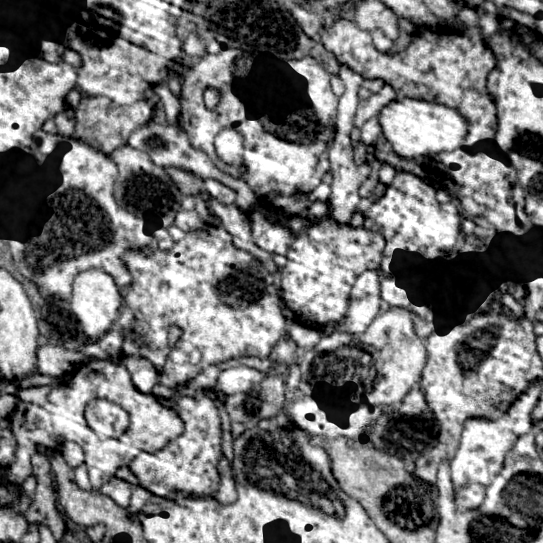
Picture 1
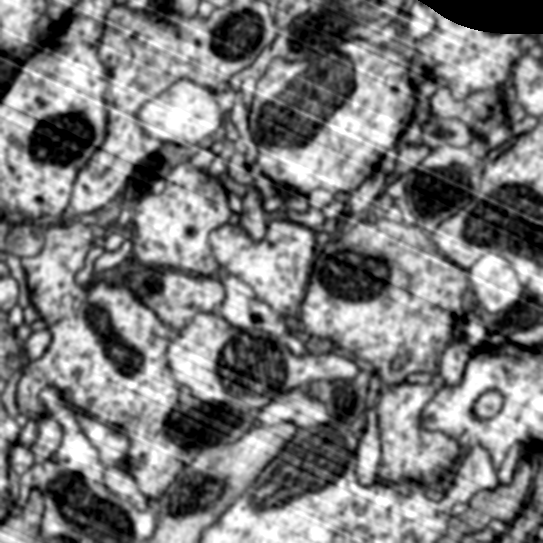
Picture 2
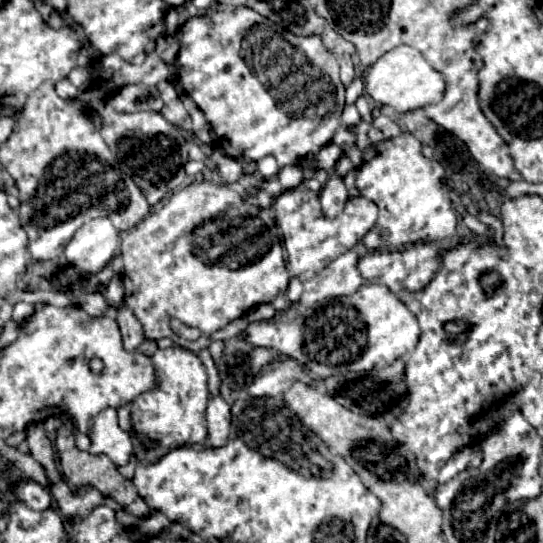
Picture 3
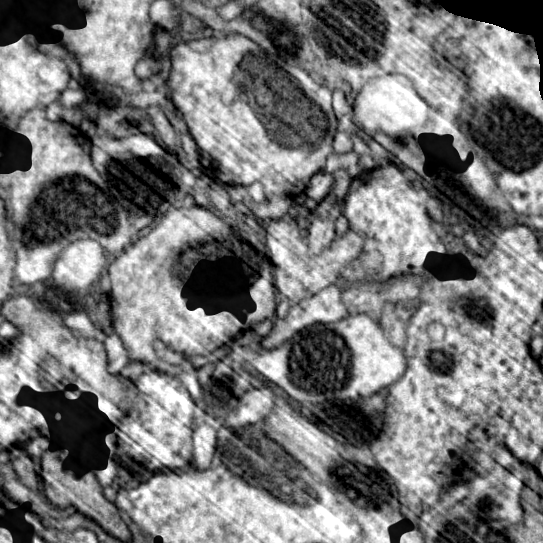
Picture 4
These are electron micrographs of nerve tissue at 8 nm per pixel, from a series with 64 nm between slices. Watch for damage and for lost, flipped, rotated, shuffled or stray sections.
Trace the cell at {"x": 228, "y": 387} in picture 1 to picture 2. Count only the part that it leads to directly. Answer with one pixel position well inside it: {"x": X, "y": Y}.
{"x": 219, "y": 364}

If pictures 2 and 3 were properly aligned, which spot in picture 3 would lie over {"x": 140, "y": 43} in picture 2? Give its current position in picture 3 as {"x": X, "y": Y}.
{"x": 452, "y": 14}

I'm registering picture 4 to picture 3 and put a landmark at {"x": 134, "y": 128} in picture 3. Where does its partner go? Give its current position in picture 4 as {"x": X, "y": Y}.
{"x": 124, "y": 151}

